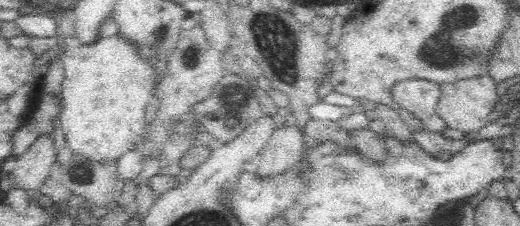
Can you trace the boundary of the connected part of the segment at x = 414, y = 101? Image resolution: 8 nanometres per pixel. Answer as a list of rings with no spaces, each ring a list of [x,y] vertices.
[[[409,78],[391,86],[391,98],[400,108],[414,114],[425,129],[439,133],[445,128],[445,121],[436,111],[436,104],[440,99],[439,90],[440,85],[436,82]]]

